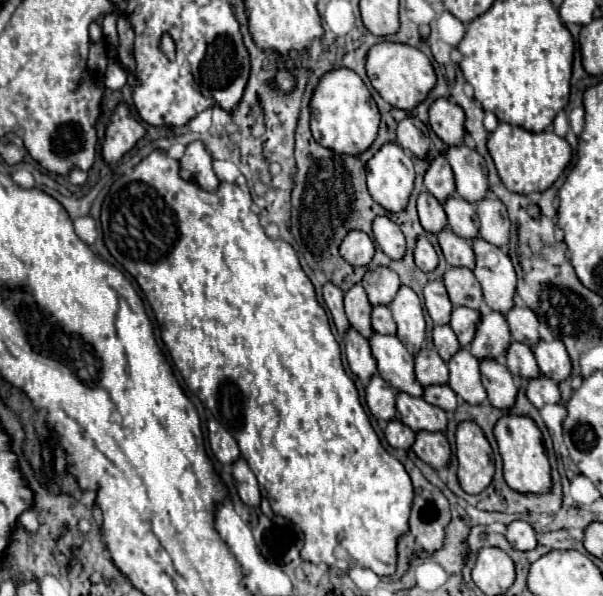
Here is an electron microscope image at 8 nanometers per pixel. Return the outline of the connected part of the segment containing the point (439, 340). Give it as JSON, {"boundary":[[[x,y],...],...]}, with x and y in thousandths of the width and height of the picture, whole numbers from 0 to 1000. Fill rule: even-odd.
{"boundary":[[[726,545],[726,549],[720,549],[720,555],[716,555],[716,572],[720,572],[720,582],[723,582],[723,589],[730,592],[730,599],[733,599],[736,606],[746,606],[746,602],[763,589],[760,565],[756,565],[756,559],[750,555],[746,545]]]}

